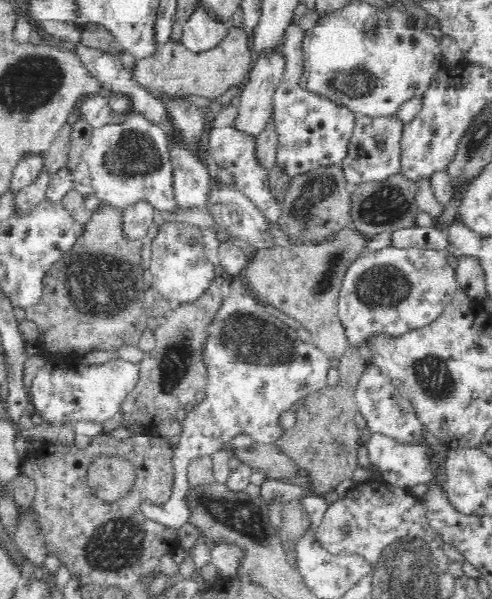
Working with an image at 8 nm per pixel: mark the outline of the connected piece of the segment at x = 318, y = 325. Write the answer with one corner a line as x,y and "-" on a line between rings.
354,228
342,229
330,241
318,245
287,243
276,248
258,250
249,260
242,276
254,296
262,303
270,303
285,311
311,333
311,341
329,360
340,359
350,346
339,318
337,301
346,269
366,251
369,237

